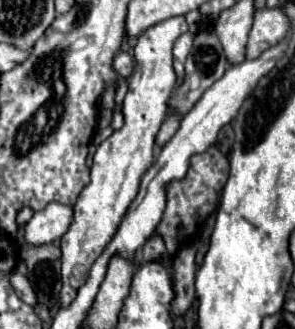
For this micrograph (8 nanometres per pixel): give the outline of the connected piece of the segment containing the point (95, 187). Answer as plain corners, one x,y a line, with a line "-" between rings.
183,17
167,19
139,35
135,45
135,73
127,79
127,95
123,101
123,117
125,125
119,131
113,131
95,151
91,165
91,183
81,191
75,203
75,217
69,231
61,237
61,263
63,263
63,287
59,291
61,307
71,305
83,281
71,275
71,269
79,263
91,267
95,259
105,251
121,219
125,217
129,205
137,197
141,177
153,163
153,147
155,135
167,117
167,101
175,87
175,71
173,71
173,43
175,39
187,31
187,21

